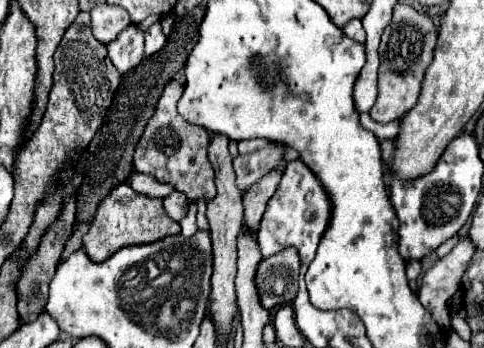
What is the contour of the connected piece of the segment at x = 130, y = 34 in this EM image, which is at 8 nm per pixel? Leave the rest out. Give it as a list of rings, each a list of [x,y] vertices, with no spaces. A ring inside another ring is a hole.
[[[129,24],[113,44],[105,46],[113,66],[125,74],[143,60],[143,30],[137,24]]]

